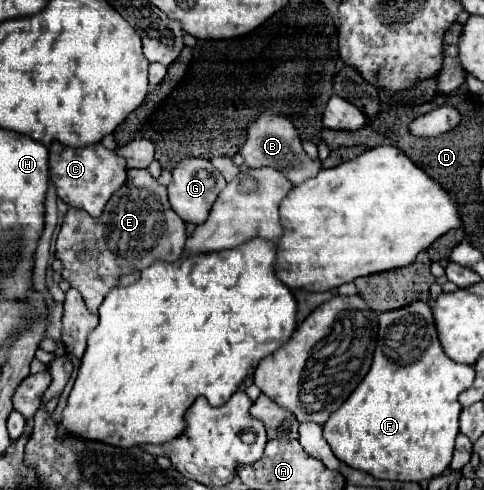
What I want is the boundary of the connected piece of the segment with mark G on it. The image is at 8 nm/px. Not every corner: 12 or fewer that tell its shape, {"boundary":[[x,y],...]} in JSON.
{"boundary":[[202,157],[172,171],[172,209],[194,225],[206,221],[224,189],[222,173]]}

